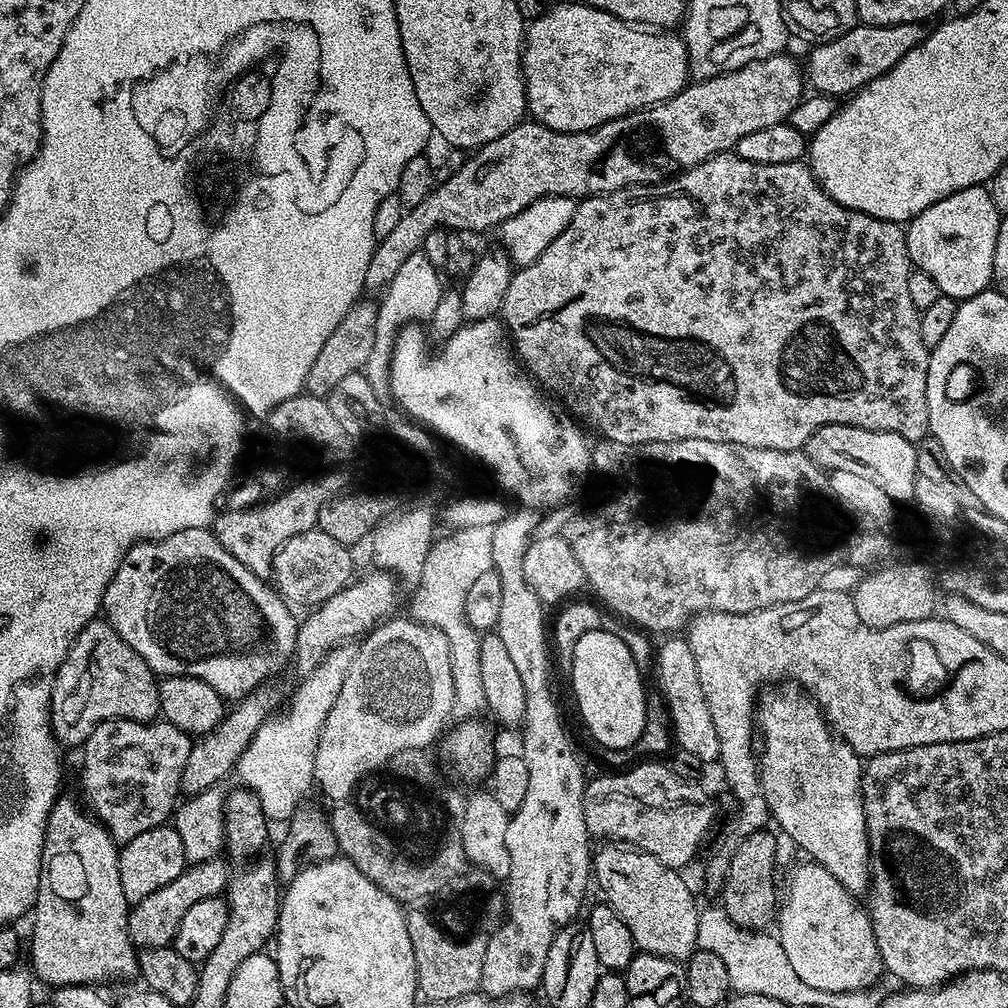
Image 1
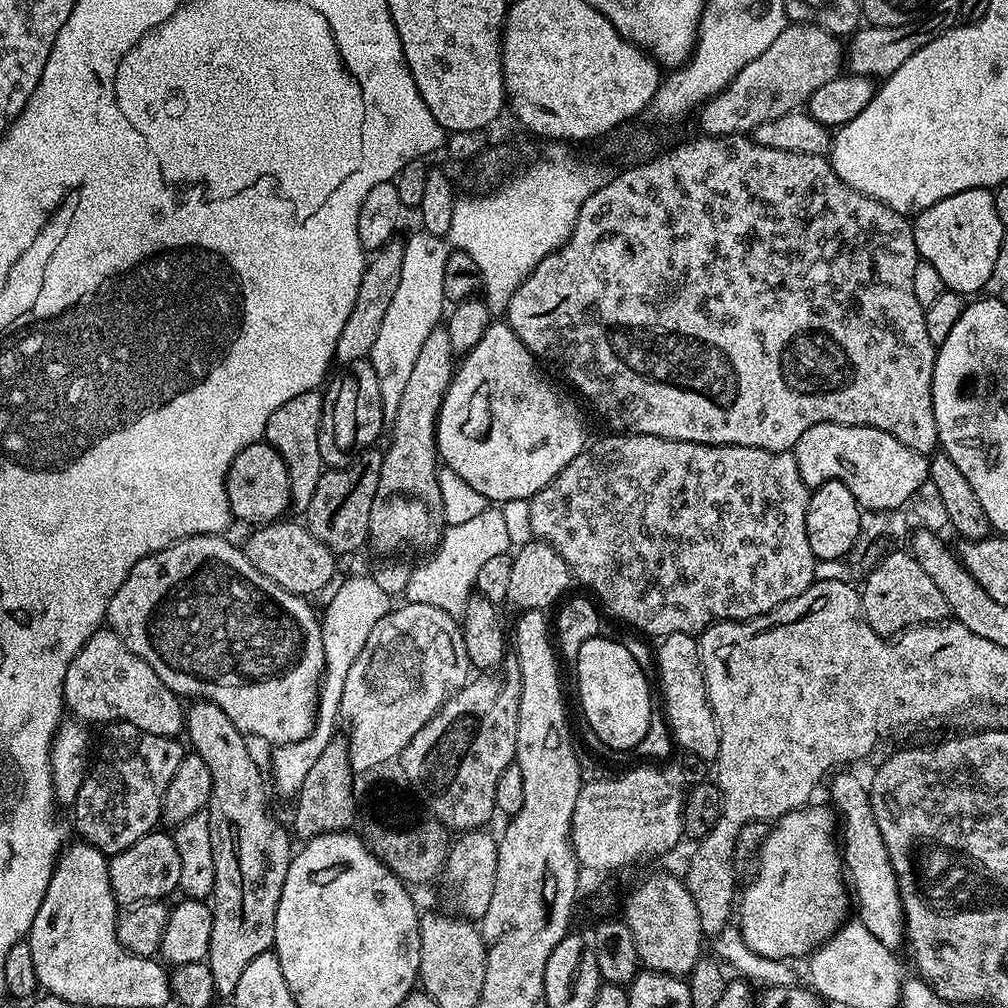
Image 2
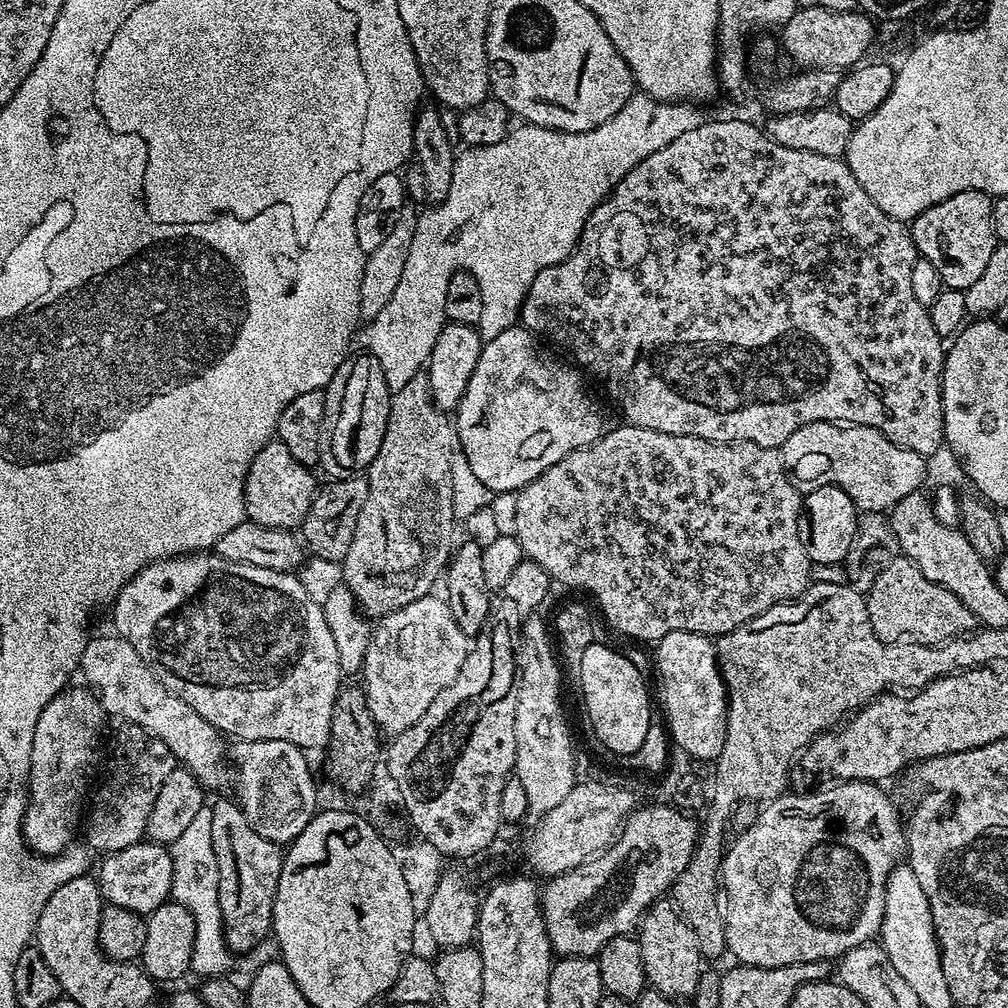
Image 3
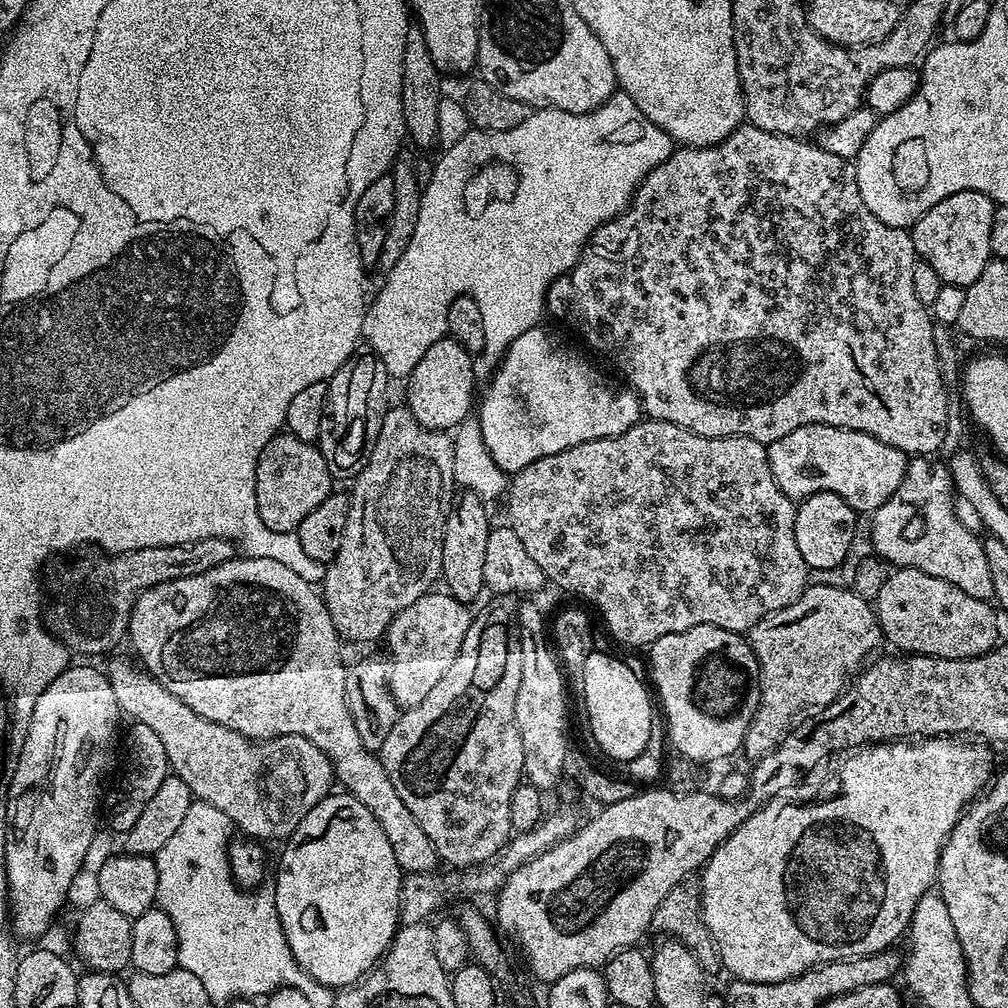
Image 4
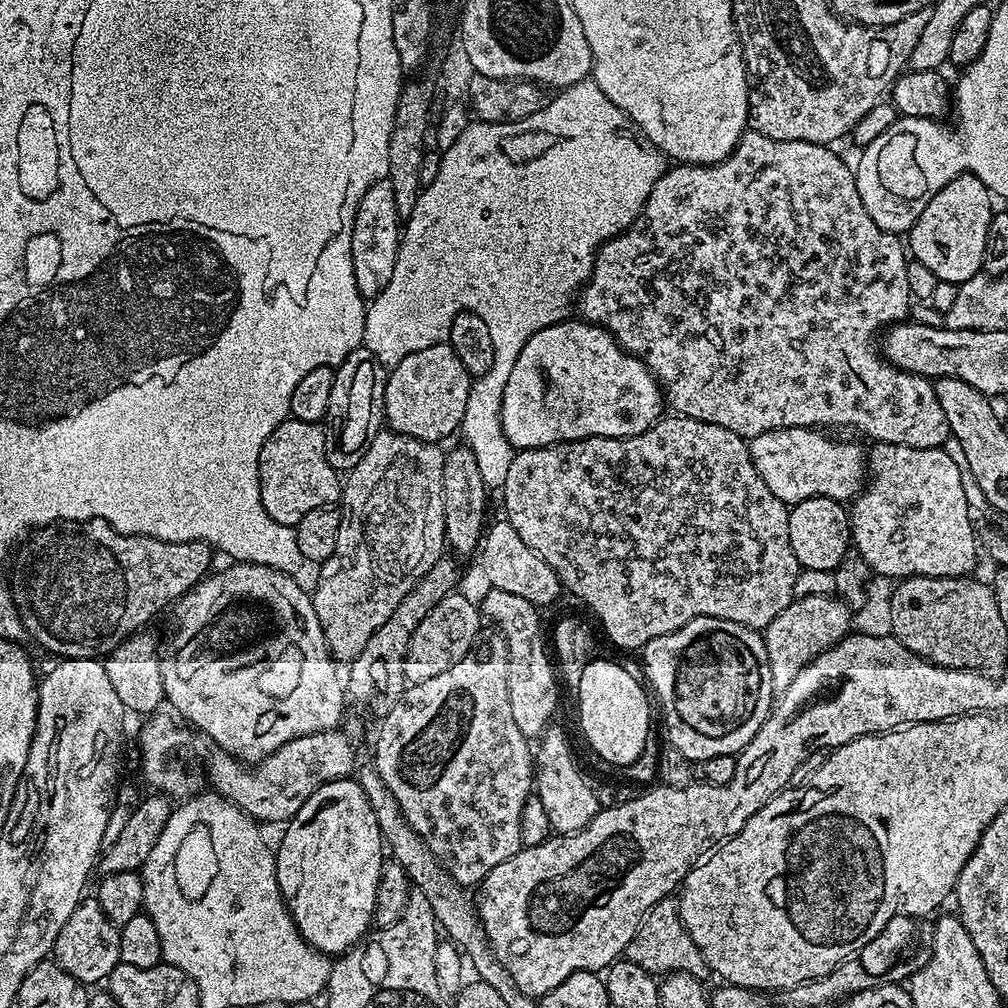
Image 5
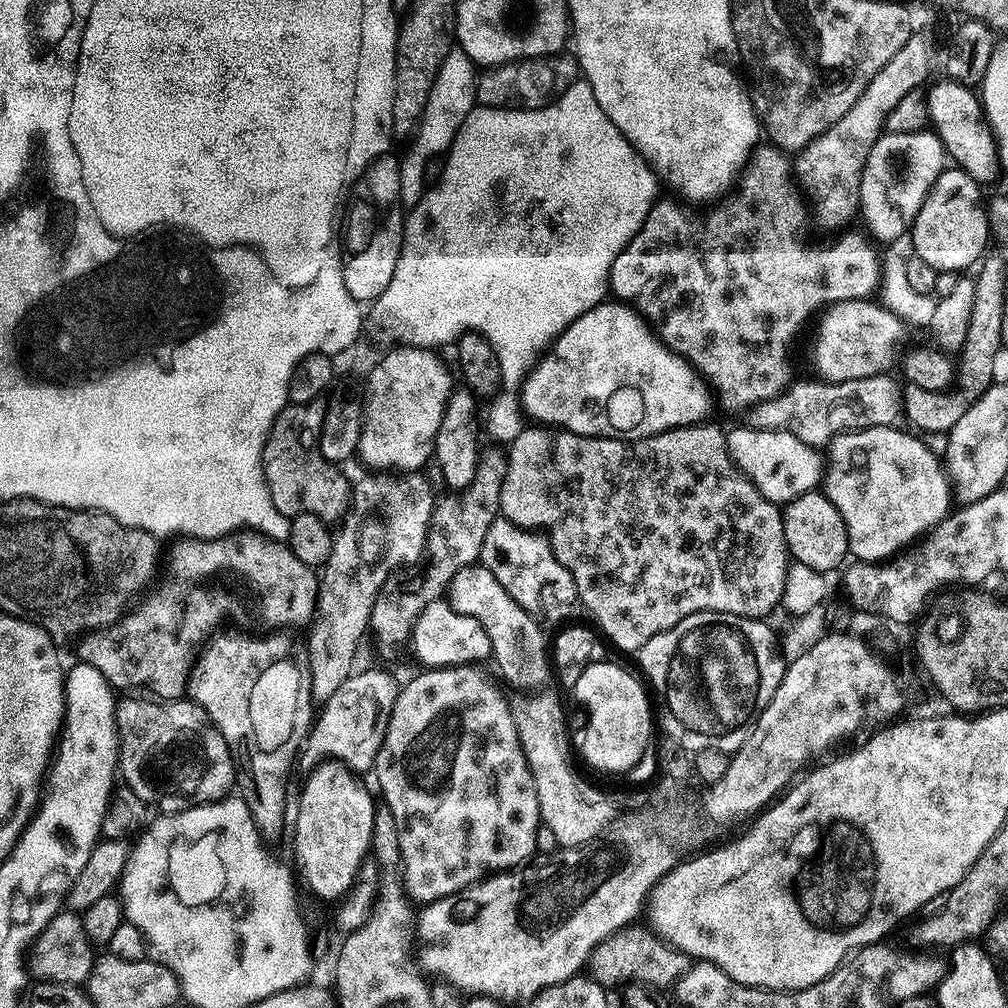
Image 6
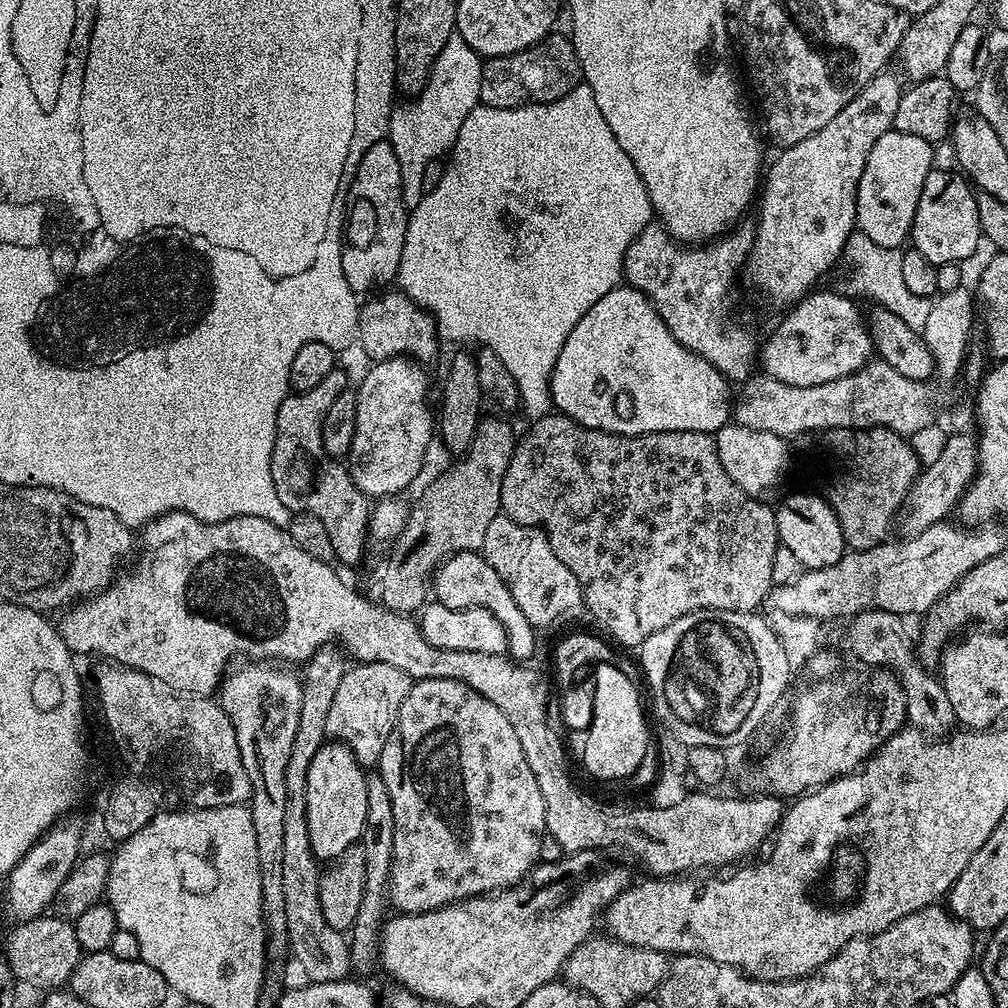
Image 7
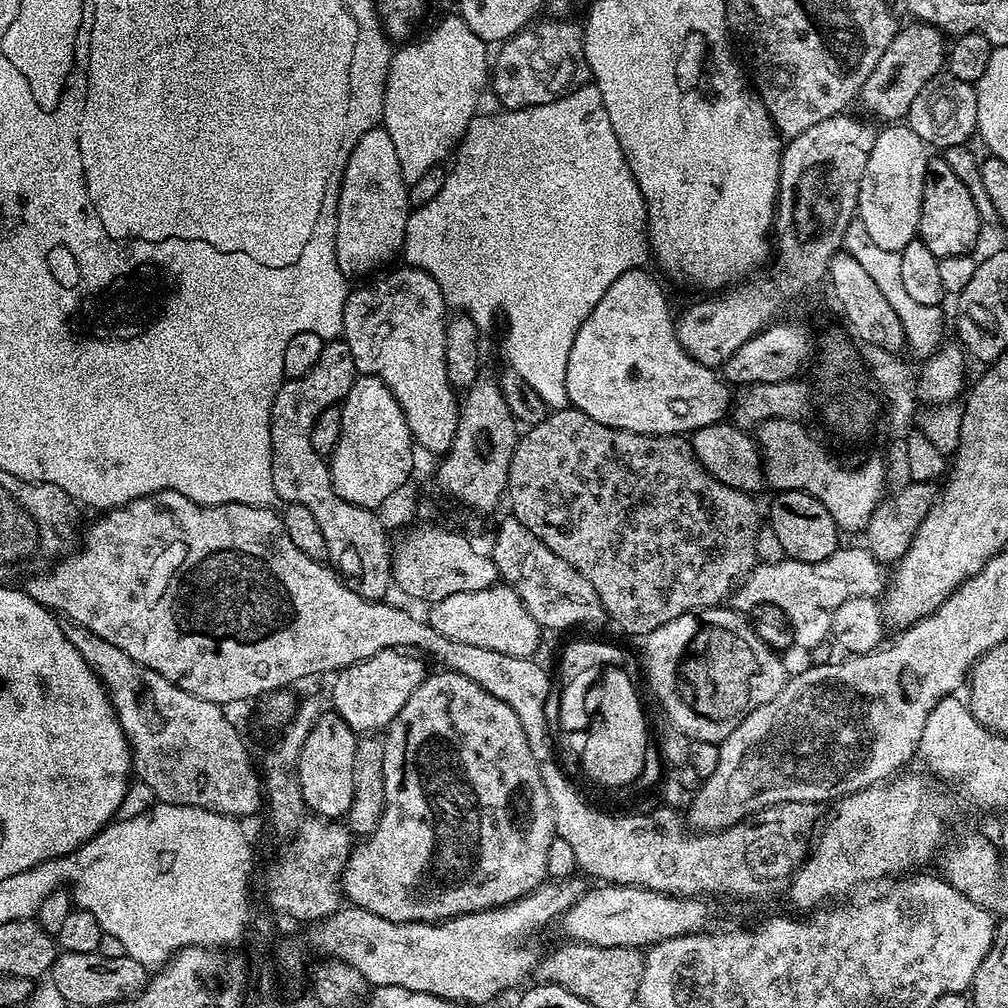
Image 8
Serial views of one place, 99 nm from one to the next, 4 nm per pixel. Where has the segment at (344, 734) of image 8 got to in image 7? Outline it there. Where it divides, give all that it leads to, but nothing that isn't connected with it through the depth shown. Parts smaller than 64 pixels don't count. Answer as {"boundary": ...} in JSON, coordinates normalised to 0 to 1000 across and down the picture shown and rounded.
{"boundary":[[[323,736],[304,768],[304,819],[314,854],[332,854],[350,840],[363,819],[363,766],[342,738]]]}

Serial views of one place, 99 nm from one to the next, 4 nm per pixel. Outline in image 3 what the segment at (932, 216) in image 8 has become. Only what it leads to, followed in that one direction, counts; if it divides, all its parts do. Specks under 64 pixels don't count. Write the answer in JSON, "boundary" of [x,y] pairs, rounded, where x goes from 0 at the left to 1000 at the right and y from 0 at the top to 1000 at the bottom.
{"boundary":[[[958,188],[923,204],[904,219],[910,251],[927,260],[938,286],[955,288],[974,276],[974,268],[978,268],[978,260],[982,260],[990,241],[984,223],[984,200],[979,190]]]}

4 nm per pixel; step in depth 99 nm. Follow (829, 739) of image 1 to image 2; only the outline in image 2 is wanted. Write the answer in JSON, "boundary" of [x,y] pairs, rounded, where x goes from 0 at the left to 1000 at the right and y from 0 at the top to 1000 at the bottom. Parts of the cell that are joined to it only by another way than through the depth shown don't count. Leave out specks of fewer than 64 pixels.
{"boundary":[[[841,764],[830,765],[824,771],[824,797],[831,807],[831,821],[835,826],[835,852],[839,862],[839,873],[843,878],[848,900],[849,897],[853,900],[853,916],[859,919],[859,923],[863,923],[863,927],[867,927],[867,931],[871,931],[871,935],[875,935],[875,938],[889,942],[892,941],[892,937],[894,939],[899,933],[898,904],[893,894],[889,868],[883,859],[883,847],[879,847],[871,815],[865,807],[865,797],[861,794],[858,775],[856,778],[851,771],[837,765]]]}

